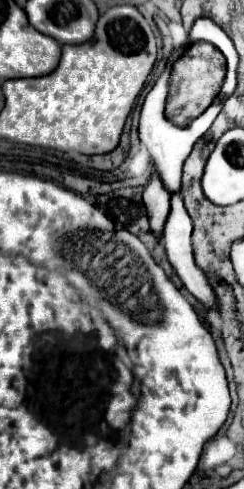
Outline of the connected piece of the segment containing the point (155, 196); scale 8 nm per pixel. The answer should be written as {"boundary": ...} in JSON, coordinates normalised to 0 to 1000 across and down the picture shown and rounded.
{"boundary":[[[627,358],[627,366],[611,370],[611,378],[586,391],[586,415],[602,423],[619,472],[635,476],[643,489],[668,485],[668,464],[693,444],[693,407],[701,407],[701,399],[668,387],[668,374],[652,370],[643,358]]]}

